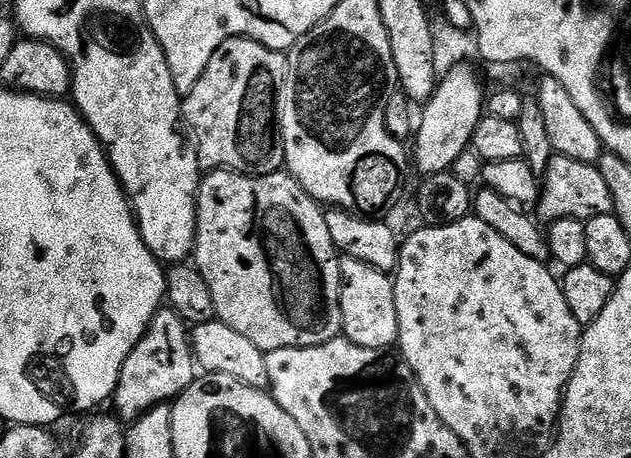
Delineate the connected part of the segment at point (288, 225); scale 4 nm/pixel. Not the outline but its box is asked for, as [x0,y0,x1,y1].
[193,170,343,351]

